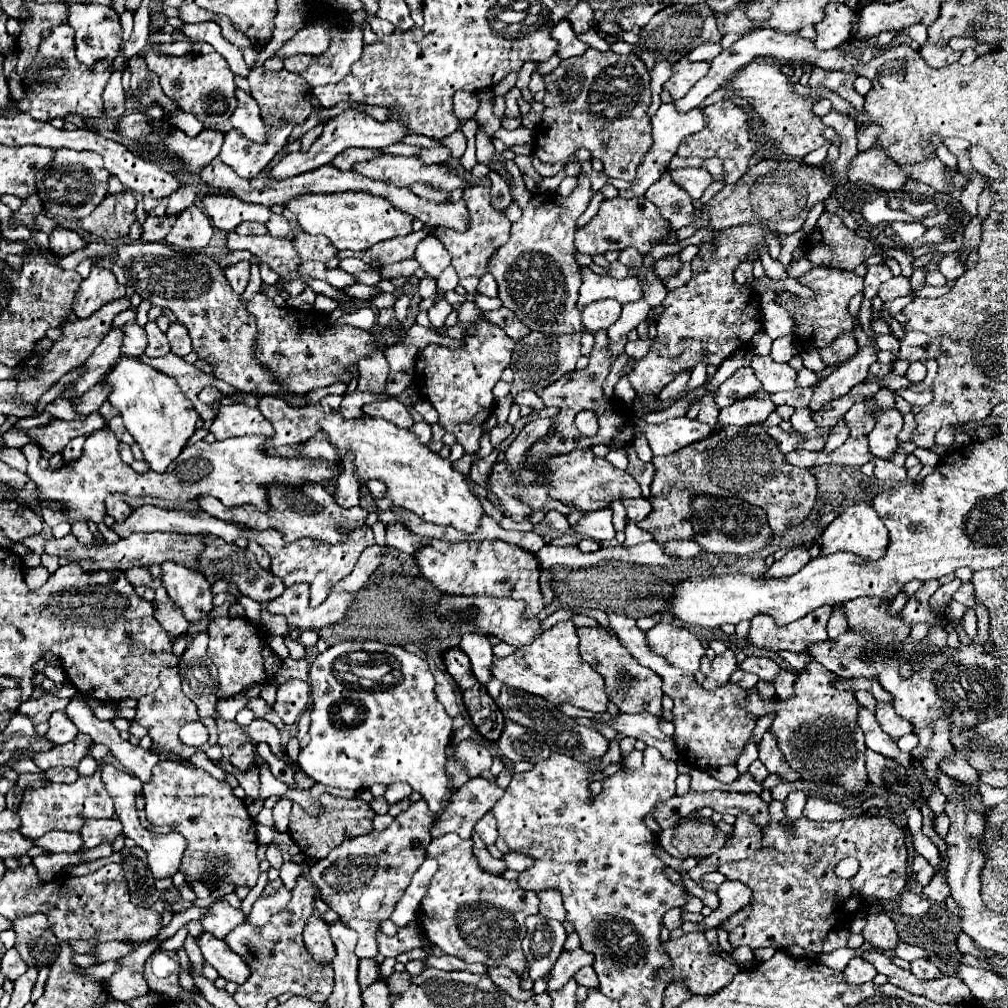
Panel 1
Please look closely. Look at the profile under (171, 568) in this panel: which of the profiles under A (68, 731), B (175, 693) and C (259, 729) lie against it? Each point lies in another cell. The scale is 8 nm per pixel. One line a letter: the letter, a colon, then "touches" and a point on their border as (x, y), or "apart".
A: apart
B: apart
C: apart

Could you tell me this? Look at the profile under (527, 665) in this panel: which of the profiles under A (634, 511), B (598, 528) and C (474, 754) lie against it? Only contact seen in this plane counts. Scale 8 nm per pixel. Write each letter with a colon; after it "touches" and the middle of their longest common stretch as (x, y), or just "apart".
A: apart
B: apart
C: apart

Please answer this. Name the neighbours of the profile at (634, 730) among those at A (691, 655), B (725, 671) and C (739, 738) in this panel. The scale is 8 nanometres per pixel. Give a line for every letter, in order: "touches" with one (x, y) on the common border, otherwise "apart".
A: apart
B: apart
C: touches (677, 747)

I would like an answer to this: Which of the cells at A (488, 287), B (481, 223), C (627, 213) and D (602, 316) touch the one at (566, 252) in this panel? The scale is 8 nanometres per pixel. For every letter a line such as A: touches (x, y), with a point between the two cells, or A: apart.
A: touches (496, 281)
B: touches (498, 247)
C: touches (574, 241)
D: touches (581, 321)

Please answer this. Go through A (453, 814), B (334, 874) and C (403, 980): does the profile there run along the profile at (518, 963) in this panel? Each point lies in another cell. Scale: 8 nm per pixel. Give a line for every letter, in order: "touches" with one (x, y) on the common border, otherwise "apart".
A: touches (452, 832)
B: touches (427, 846)
C: apart

